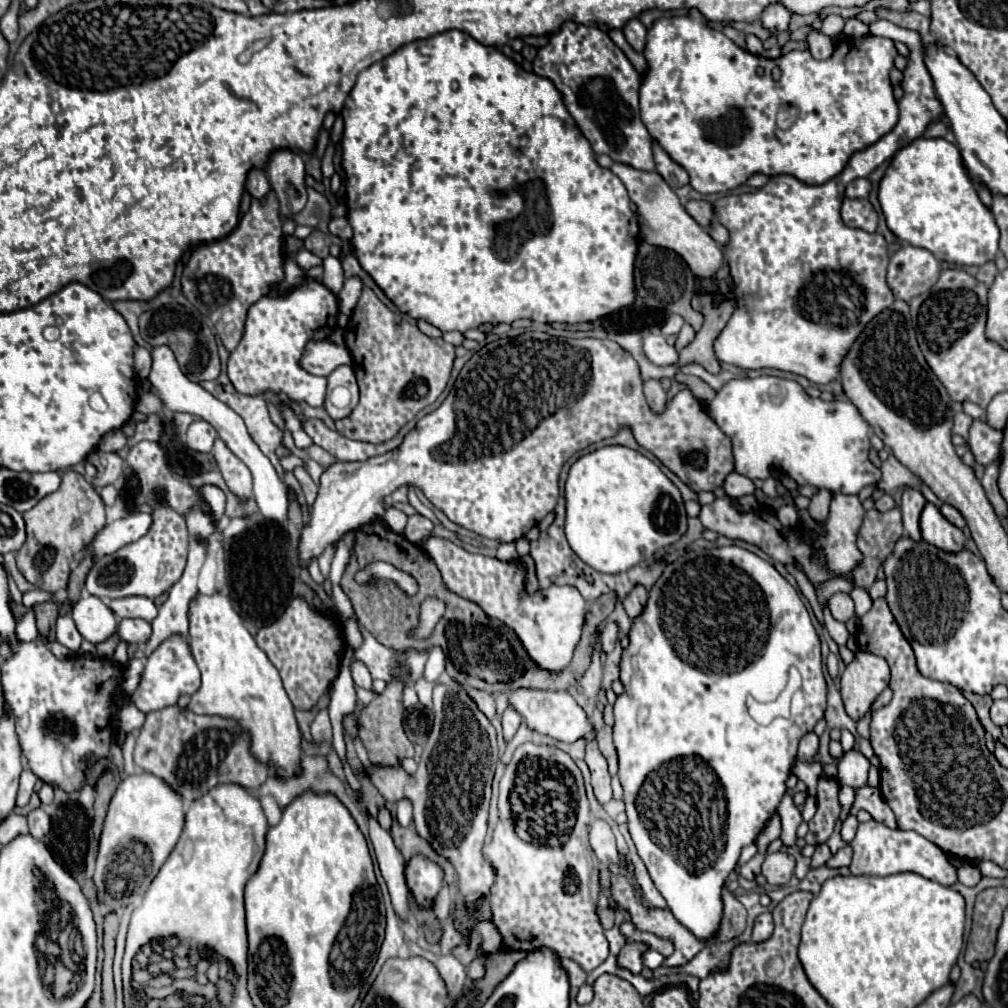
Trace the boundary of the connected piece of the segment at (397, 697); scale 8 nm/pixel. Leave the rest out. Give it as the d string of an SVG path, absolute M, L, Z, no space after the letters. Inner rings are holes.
M399 663L391 669L391 681L383 693L379 693L361 713L359 717L359 737L367 749L369 761L373 767L393 767L399 765L405 757L413 757L413 743L407 739L403 731L403 689L407 685L407 669ZM403 675L403 677L399 677Z

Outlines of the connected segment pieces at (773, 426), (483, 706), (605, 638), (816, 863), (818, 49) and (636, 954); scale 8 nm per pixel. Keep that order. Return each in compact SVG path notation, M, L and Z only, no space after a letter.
M761 375L755 379L731 379L707 405L709 417L717 427L733 441L735 471L749 479L767 479L769 467L781 467L797 485L813 485L817 489L829 489L833 493L857 495L863 487L875 485L881 479L881 471L869 461L869 425L851 401L823 401L809 397L797 381Z
M469 687L467 691L471 693L471 699L479 705L479 709L481 709L489 719L493 719L493 717L497 715L497 713L495 713L495 697L493 697L491 693L481 691L481 689L473 689L473 687Z
M609 621L601 633L599 633L599 643L601 643L601 649L605 653L611 653L615 649L615 643L619 641L619 625L615 621Z
M821 843L821 845L815 849L813 857L811 857L811 867L821 867L821 865L825 865L825 863L829 861L829 857L831 857L829 847L827 847L825 843Z
M811 29L809 31L807 43L809 43L811 55L815 59L827 59L833 53L833 41L827 35L823 35L821 31L817 31L817 29Z
M625 943L619 953L619 965L627 967L631 973L641 973L643 969L643 953L649 947L645 943Z

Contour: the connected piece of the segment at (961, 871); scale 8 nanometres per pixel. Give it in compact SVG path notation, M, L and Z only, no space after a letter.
M969 864L957 867L957 875L959 875L959 883L963 883L967 887L975 887L981 881L981 877L983 877L977 867Z

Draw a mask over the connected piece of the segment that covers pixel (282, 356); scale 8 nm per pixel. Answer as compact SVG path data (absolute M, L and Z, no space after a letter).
M309 277L285 295L261 297L249 309L245 335L227 363L227 373L235 389L247 395L261 395L271 389L273 393L285 395L289 401L307 401L313 407L323 405L327 379L303 371L299 357L307 341L327 339L333 333L337 311L337 297L323 283Z

